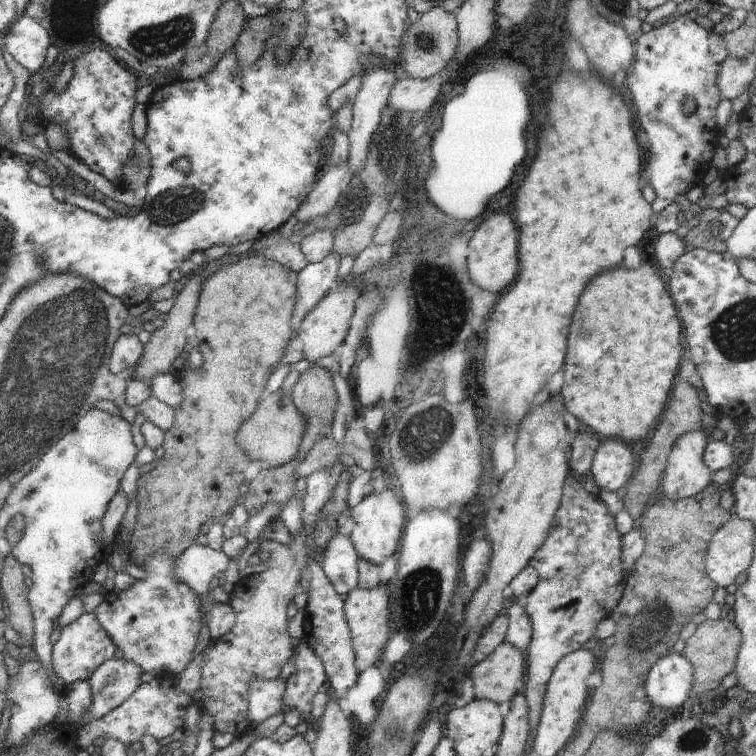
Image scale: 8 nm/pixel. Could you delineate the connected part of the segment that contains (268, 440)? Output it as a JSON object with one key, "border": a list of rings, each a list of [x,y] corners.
{"border":[[[281,388],[266,398],[260,398],[256,410],[248,415],[238,430],[238,446],[250,461],[260,460],[265,467],[281,466],[293,461],[298,455],[302,436],[306,432],[306,420],[296,410],[291,392]]]}

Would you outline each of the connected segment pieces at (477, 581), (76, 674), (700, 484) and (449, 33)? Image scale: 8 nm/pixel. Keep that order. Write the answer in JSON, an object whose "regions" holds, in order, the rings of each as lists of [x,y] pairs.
{"regions":[[[[476,538],[466,550],[466,556],[462,560],[460,573],[464,576],[464,583],[473,591],[478,590],[482,580],[488,574],[492,558],[492,546],[486,538]]],[[[85,613],[72,624],[62,627],[61,633],[58,642],[53,645],[51,663],[52,670],[68,686],[80,680],[89,680],[96,668],[114,658],[116,647],[94,614]]],[[[702,430],[684,433],[676,440],[659,483],[659,491],[664,493],[666,498],[691,498],[712,483],[712,472],[703,462],[709,441]]],[[[439,7],[430,8],[425,14],[420,14],[418,21],[408,26],[396,64],[400,64],[410,78],[428,80],[434,74],[440,74],[454,59],[458,42],[458,24],[454,14]]]]}

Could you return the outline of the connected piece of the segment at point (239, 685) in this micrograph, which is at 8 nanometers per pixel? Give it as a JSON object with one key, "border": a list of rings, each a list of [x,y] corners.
{"border":[[[304,526],[300,528],[298,536],[290,534],[288,544],[282,545],[269,539],[261,542],[256,554],[260,558],[260,564],[267,567],[266,570],[248,578],[240,578],[229,594],[229,606],[234,610],[234,616],[236,616],[234,627],[226,636],[210,644],[210,650],[206,648],[202,678],[200,678],[200,692],[204,692],[204,702],[200,703],[199,706],[206,709],[206,712],[212,716],[214,731],[230,733],[236,738],[250,732],[247,708],[247,691],[250,680],[252,678],[278,679],[284,664],[292,658],[292,654],[297,650],[293,644],[295,638],[289,636],[287,632],[287,625],[289,624],[287,609],[290,602],[294,601],[299,593],[299,589],[301,589],[301,575],[304,569],[306,570],[308,554],[310,554],[306,542],[308,542],[308,532],[304,530]]]}

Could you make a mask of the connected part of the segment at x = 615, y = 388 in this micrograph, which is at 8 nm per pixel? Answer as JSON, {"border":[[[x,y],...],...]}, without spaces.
{"border":[[[644,262],[636,270],[614,268],[598,274],[586,284],[572,318],[561,393],[568,406],[566,410],[584,420],[600,440],[616,439],[632,445],[646,438],[660,424],[664,402],[685,358],[683,339],[684,330],[674,300],[650,264]]]}

